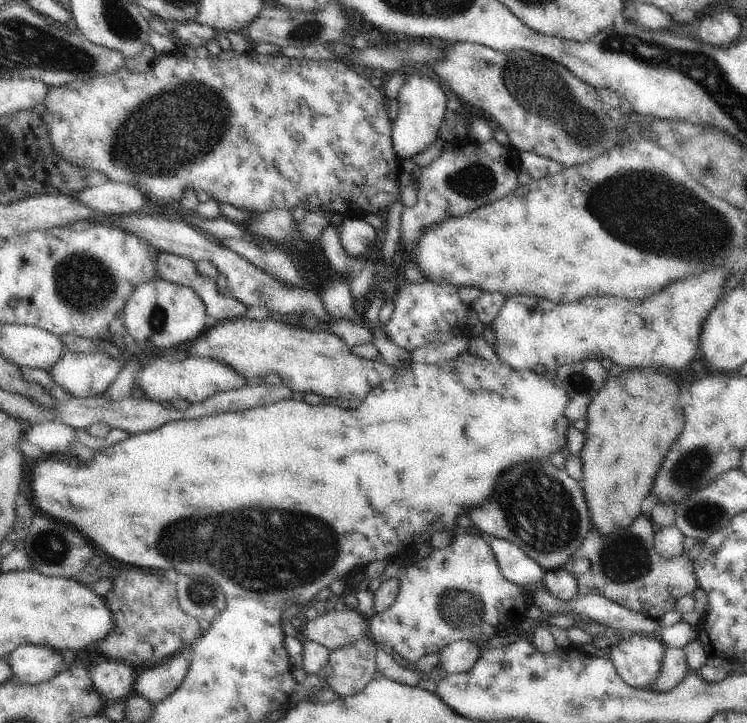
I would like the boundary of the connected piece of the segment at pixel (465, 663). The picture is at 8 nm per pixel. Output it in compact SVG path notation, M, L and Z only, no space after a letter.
M470 639L454 641L441 651L440 674L468 672L483 654L480 644Z

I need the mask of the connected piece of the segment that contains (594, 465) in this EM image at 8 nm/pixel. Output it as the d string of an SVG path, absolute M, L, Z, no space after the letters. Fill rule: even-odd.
M630 368L614 378L610 377L606 386L600 390L600 394L588 404L588 438L582 450L584 484L586 484L584 492L588 508L592 512L592 522L602 534L630 528L642 514L642 502L652 492L664 456L668 454L678 434L682 434L684 414L682 406L678 404L678 398L680 388L674 382L674 378L658 374L654 369Z

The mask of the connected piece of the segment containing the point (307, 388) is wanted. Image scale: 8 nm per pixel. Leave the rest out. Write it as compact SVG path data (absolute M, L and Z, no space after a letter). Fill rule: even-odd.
M231 319L211 323L196 342L183 347L188 356L210 356L220 364L230 366L240 376L254 382L257 378L278 374L286 388L295 392L316 392L324 398L362 398L380 382L395 372L393 366L382 359L365 359L356 356L334 333L324 330L305 330L282 320Z

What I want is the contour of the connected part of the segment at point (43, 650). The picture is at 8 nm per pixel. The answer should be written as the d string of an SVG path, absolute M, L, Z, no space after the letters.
M22 645L10 654L8 661L16 682L35 685L60 672L62 655L55 648Z

